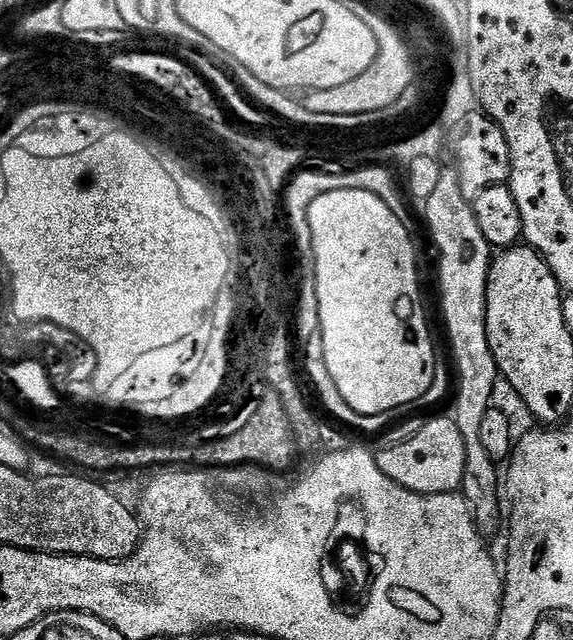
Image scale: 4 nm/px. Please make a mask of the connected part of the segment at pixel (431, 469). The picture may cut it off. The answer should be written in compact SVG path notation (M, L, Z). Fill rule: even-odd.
M437 417L429 421L418 433L410 435L398 445L389 445L386 449L376 450L377 466L387 479L399 483L407 491L423 495L456 493L460 490L464 477L464 443L454 418Z

